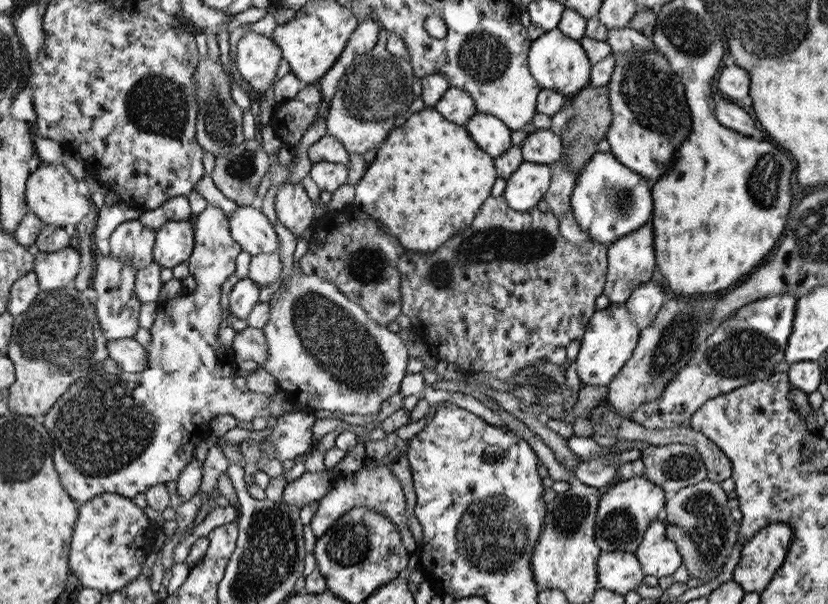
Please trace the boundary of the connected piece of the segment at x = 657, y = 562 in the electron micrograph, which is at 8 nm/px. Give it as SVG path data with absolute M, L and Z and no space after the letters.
M661 517L646 529L644 540L634 553L645 576L662 578L673 575L682 566L678 549L677 543L668 537L668 528Z

